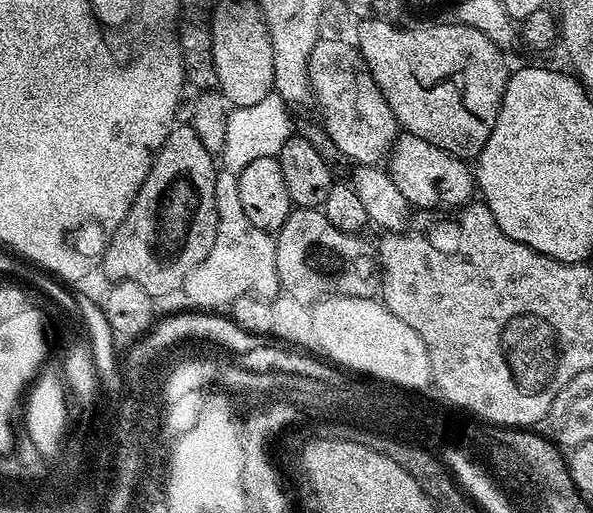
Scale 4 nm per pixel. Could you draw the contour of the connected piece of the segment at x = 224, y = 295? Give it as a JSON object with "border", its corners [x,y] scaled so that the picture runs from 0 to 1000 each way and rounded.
{"border":[[[373,329],[361,359],[361,419],[364,458],[359,460],[341,515],[327,519],[314,538],[307,573],[317,579],[315,593],[344,608],[364,608],[378,596],[390,598],[403,579],[432,575],[433,581],[459,585],[474,571],[465,513],[465,468],[454,450],[422,437],[408,407],[398,341]]]}

